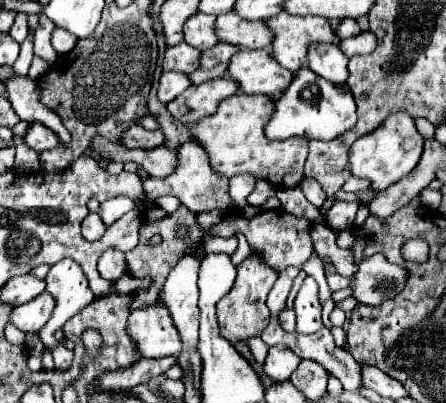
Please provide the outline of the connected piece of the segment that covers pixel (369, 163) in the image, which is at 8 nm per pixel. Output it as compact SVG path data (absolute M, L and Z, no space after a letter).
M399 111L391 113L373 133L363 135L351 145L349 163L351 163L351 173L355 177L369 179L375 191L383 191L389 185L397 183L401 177L409 175L419 163L421 155L423 155L423 137L417 131L415 117Z

